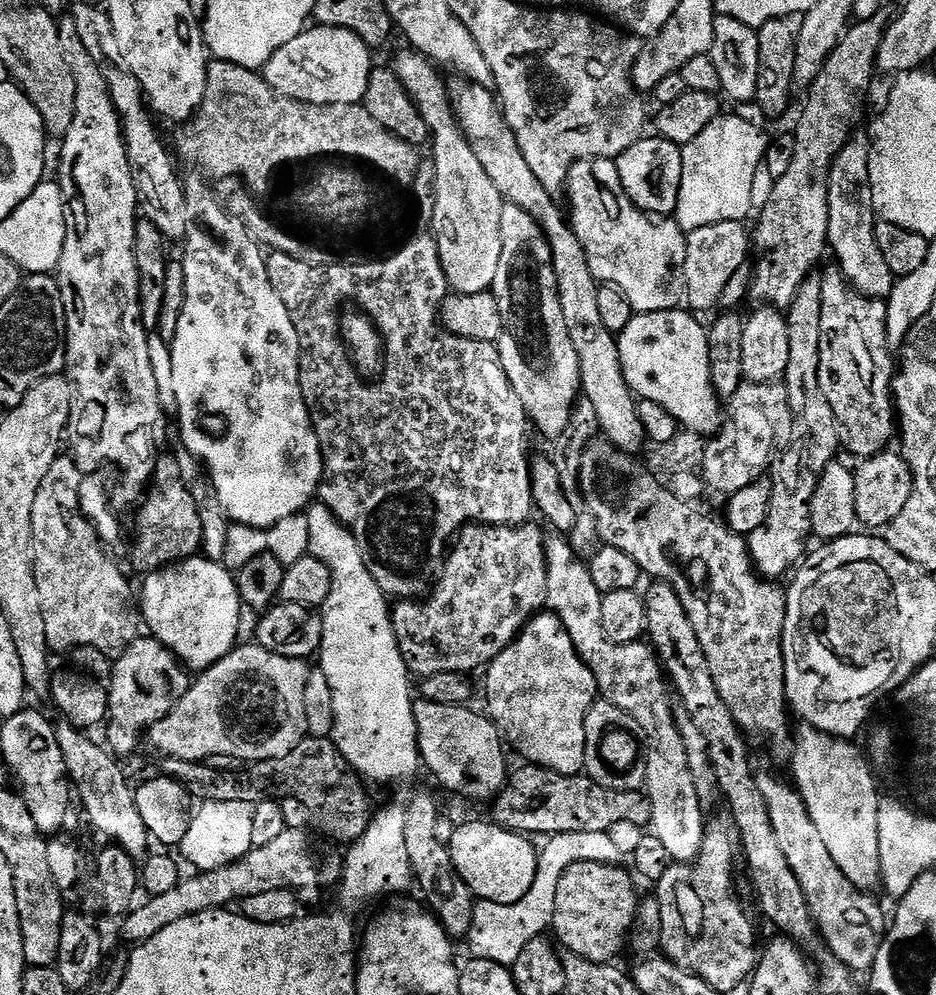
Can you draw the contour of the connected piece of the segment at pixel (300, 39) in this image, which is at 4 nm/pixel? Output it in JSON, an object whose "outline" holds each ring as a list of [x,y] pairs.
{"outline":[[[308,26],[299,32],[286,46],[278,49],[262,69],[264,81],[280,96],[285,96],[307,104],[358,104],[366,94],[366,86],[370,82],[370,74],[374,67],[373,49],[358,34],[345,28],[326,28]]]}

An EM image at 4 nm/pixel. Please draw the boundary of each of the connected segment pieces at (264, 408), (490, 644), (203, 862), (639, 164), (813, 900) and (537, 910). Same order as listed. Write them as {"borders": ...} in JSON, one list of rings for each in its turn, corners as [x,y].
{"borders":[[[[188,184],[186,188],[186,212],[189,217],[192,216],[196,220],[200,220],[200,228],[189,227],[186,232],[186,239],[183,241],[184,257],[182,263],[184,266],[184,305],[182,306],[182,314],[178,318],[178,330],[176,336],[170,342],[172,350],[172,361],[174,362],[174,394],[178,394],[178,417],[180,416],[180,440],[184,443],[184,448],[196,460],[201,460],[208,467],[208,476],[212,479],[212,488],[216,491],[214,500],[221,504],[229,521],[232,524],[245,524],[254,528],[275,528],[278,522],[282,522],[291,516],[301,515],[317,499],[320,483],[324,480],[324,455],[320,449],[320,443],[316,437],[316,431],[312,425],[312,419],[308,413],[306,402],[302,398],[302,386],[300,385],[300,343],[298,342],[298,330],[294,330],[294,322],[290,322],[290,314],[286,310],[286,306],[282,306],[282,298],[278,298],[278,294],[274,290],[274,286],[270,286],[270,278],[268,277],[268,262],[262,248],[257,244],[252,234],[248,232],[247,226],[238,218],[232,217],[228,213],[225,205],[212,197],[212,192],[204,184]]],[[[535,522],[527,524],[518,524],[509,526],[506,524],[474,524],[471,523],[460,529],[447,553],[443,569],[435,581],[434,587],[428,595],[418,600],[401,600],[391,609],[392,614],[392,632],[396,636],[397,643],[400,644],[400,652],[404,655],[404,661],[408,667],[409,673],[413,677],[423,678],[442,674],[443,672],[462,672],[472,674],[475,668],[483,669],[492,663],[502,650],[506,650],[512,644],[512,641],[520,635],[528,621],[537,615],[547,605],[548,602],[548,559],[546,558],[546,532],[543,532]]],[[[248,802],[203,803],[195,811],[190,830],[180,845],[183,856],[196,867],[193,869],[209,872],[241,860],[252,848],[255,809],[256,805]]],[[[659,134],[650,136],[641,138],[634,146],[630,146],[630,150],[615,157],[615,161],[622,186],[637,208],[656,218],[668,218],[675,213],[680,193],[682,148],[679,144],[662,139]]],[[[756,776],[758,790],[762,790],[762,798],[766,798],[766,810],[770,814],[770,826],[774,826],[774,834],[778,836],[778,846],[782,846],[782,854],[790,862],[790,870],[794,870],[794,878],[798,878],[798,886],[802,886],[802,894],[806,894],[808,909],[816,920],[816,927],[828,949],[839,958],[844,965],[851,968],[853,973],[867,973],[874,966],[876,955],[884,941],[886,920],[884,924],[884,912],[876,905],[876,896],[864,892],[842,870],[838,870],[838,862],[830,858],[830,850],[826,850],[814,822],[806,810],[804,800],[791,783],[783,784],[776,776]]],[[[608,833],[598,834],[558,834],[547,837],[545,848],[542,848],[540,865],[534,878],[534,886],[522,898],[513,904],[499,904],[482,900],[477,903],[474,910],[472,925],[466,937],[466,943],[472,947],[471,955],[477,960],[489,960],[499,964],[511,965],[518,962],[518,954],[534,938],[544,936],[552,927],[554,918],[554,898],[558,894],[558,882],[562,874],[572,864],[583,860],[597,858],[616,858],[620,856],[619,850],[614,847],[614,841]]]]}

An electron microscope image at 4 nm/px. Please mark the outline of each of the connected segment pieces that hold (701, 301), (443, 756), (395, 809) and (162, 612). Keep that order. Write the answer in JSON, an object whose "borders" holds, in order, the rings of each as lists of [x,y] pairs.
{"borders":[[[[727,220],[687,233],[684,291],[687,307],[693,313],[701,314],[712,307],[715,309],[722,298],[722,290],[726,290],[726,282],[730,282],[730,278],[749,263],[750,232],[744,227],[739,220]]],[[[420,698],[412,713],[416,719],[416,737],[420,743],[420,759],[425,769],[436,775],[444,788],[469,796],[472,800],[491,801],[504,788],[510,764],[504,761],[505,741],[500,729],[487,715],[471,712],[459,704],[439,704]]],[[[392,804],[381,812],[379,809],[364,834],[347,849],[338,891],[344,900],[376,900],[379,896],[404,892],[413,884],[410,858],[406,854],[406,814],[401,805]]],[[[200,559],[182,560],[147,573],[143,577],[144,597],[138,600],[147,631],[165,644],[181,664],[195,670],[209,668],[226,658],[241,639],[242,603],[237,577],[219,559]]]]}

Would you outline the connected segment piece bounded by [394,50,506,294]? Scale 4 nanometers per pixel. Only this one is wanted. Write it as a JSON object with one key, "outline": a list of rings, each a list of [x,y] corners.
{"outline":[[[407,50],[394,63],[396,77],[406,86],[410,98],[418,106],[422,118],[426,118],[426,126],[430,133],[430,157],[437,164],[436,198],[433,218],[430,221],[431,235],[436,237],[436,245],[440,251],[442,270],[448,279],[448,287],[453,293],[478,294],[489,291],[494,282],[494,274],[500,272],[502,262],[502,210],[506,201],[498,194],[498,186],[490,182],[486,170],[482,170],[482,162],[478,162],[478,154],[474,154],[472,141],[460,128],[456,111],[448,97],[448,85],[441,69],[433,64],[427,56],[415,50]]]}

